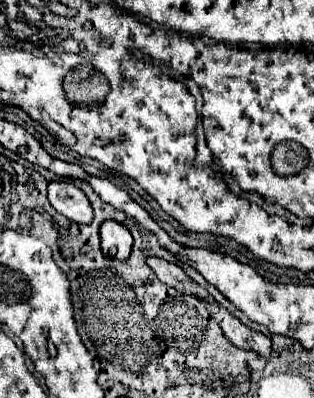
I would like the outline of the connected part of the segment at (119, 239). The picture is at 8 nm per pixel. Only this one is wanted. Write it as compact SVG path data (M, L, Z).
M105 221L101 225L101 249L107 257L113 257L117 261L125 261L131 255L131 245L133 237L117 221Z

